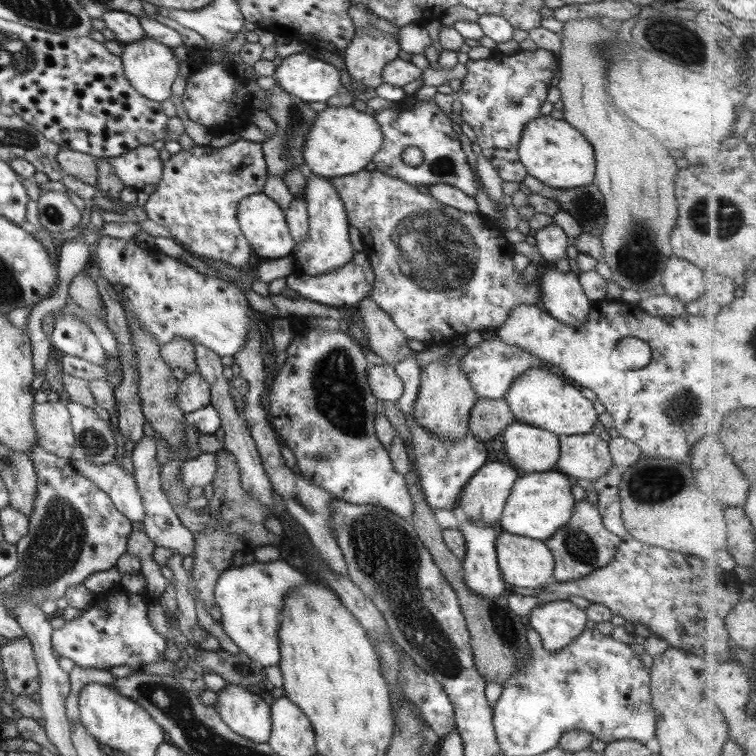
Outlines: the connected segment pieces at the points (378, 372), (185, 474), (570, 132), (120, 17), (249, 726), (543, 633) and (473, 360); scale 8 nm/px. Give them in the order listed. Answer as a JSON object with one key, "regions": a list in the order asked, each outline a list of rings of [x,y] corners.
{"regions":[[[[372,365],[367,369],[367,378],[373,396],[380,402],[397,403],[401,398],[403,384],[394,366]]],[[[202,453],[182,464],[181,484],[188,491],[191,488],[204,488],[213,482],[218,470],[218,454]]],[[[540,115],[524,127],[518,143],[518,156],[527,174],[555,189],[570,189],[594,182],[594,156],[592,146],[564,119]]],[[[109,10],[101,18],[108,30],[114,32],[116,41],[128,45],[144,39],[146,36],[139,17],[120,10]]],[[[228,683],[217,692],[213,707],[236,734],[256,743],[269,741],[273,724],[271,706],[247,687]]],[[[568,599],[538,603],[528,614],[527,623],[540,636],[548,652],[558,652],[586,629],[587,614]]],[[[496,336],[470,348],[459,365],[478,398],[483,397],[488,400],[498,401],[504,399],[508,387],[514,382],[514,378],[538,364],[539,361],[533,354],[524,352],[514,344],[510,346]]]]}

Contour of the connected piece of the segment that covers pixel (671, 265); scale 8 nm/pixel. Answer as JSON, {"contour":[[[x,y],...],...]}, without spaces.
{"contour":[[[672,255],[664,267],[662,282],[665,294],[684,304],[702,296],[702,271],[691,262]]]}

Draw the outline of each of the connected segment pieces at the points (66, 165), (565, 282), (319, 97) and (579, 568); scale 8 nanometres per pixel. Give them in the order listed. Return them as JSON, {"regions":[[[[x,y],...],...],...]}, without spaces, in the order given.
{"regions":[[[[61,148],[57,154],[57,161],[66,175],[72,175],[91,186],[98,186],[97,157],[81,152]]],[[[554,265],[544,268],[539,275],[541,300],[546,312],[568,326],[582,326],[589,319],[593,303],[586,296],[579,275],[556,271]]],[[[304,53],[284,58],[273,76],[286,92],[304,102],[326,102],[343,88],[336,67]]],[[[584,498],[575,504],[572,518],[568,520],[566,526],[545,540],[555,560],[553,581],[570,582],[584,578],[594,569],[602,568],[613,560],[622,538],[612,534],[604,527],[600,515],[597,505]]]]}

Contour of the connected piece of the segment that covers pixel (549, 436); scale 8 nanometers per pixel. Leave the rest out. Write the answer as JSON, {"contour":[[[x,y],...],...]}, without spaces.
{"contour":[[[515,422],[504,432],[506,456],[524,472],[556,470],[560,460],[560,443],[557,434],[526,423]]]}

